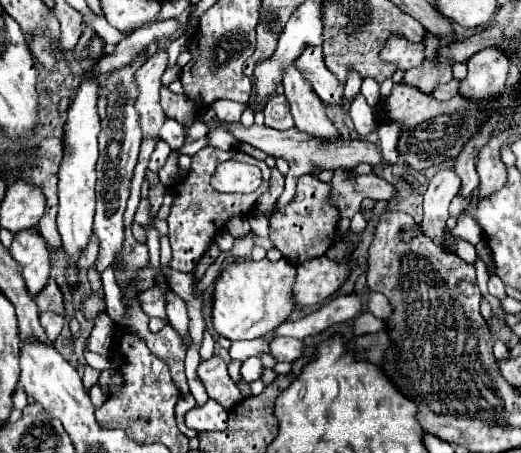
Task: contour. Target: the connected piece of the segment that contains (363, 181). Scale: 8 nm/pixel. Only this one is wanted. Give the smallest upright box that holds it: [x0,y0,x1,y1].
[329,168,395,218]

